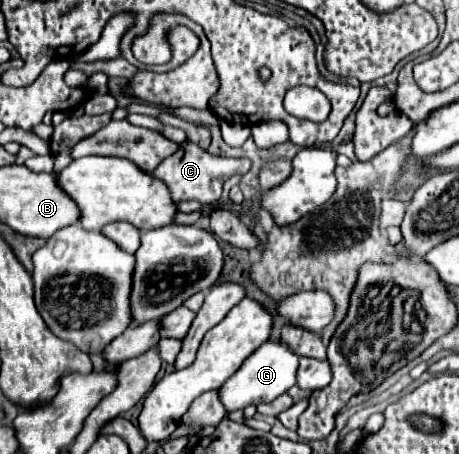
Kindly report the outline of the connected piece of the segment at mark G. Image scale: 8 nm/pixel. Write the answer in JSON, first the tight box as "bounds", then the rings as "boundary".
{"bounds":[218,341,298,411],"boundary":[[[266,341],[260,345],[256,353],[252,353],[242,367],[218,389],[220,401],[226,407],[226,411],[238,411],[248,405],[260,405],[260,403],[270,403],[278,395],[286,393],[292,385],[296,385],[296,369],[298,369],[298,355],[290,351],[288,345],[282,345],[280,341],[272,343]]]}

